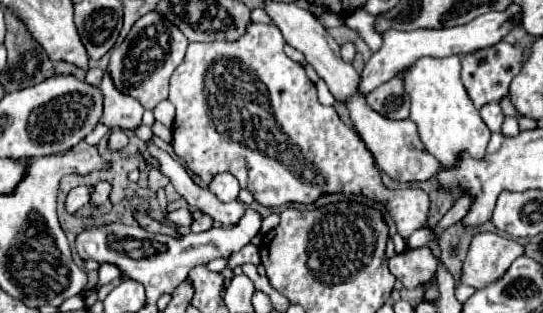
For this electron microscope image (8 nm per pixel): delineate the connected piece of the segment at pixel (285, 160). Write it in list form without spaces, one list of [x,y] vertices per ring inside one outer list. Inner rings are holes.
[[[253,24],[253,26],[249,26],[249,30],[247,30],[247,34],[245,34],[245,38],[239,38],[237,42],[191,42],[189,44],[189,48],[187,48],[187,54],[185,54],[185,60],[179,64],[179,68],[173,72],[173,78],[171,78],[171,88],[169,88],[169,102],[173,102],[173,106],[177,108],[177,118],[175,118],[175,124],[173,124],[173,148],[175,148],[175,154],[179,156],[179,158],[183,158],[185,160],[185,166],[193,172],[193,174],[197,174],[205,184],[209,184],[217,174],[221,174],[221,172],[229,172],[229,174],[233,174],[237,180],[239,180],[239,184],[241,184],[241,188],[247,188],[251,194],[253,194],[253,198],[255,198],[255,202],[257,204],[261,204],[261,206],[265,206],[265,208],[273,208],[273,206],[283,206],[283,204],[287,204],[287,202],[291,202],[291,204],[313,204],[317,198],[321,198],[321,196],[325,196],[325,194],[337,194],[337,192],[343,192],[343,194],[363,194],[363,196],[367,196],[367,198],[371,198],[371,200],[375,200],[375,202],[381,202],[381,204],[385,204],[385,208],[389,210],[389,214],[391,214],[391,218],[395,220],[395,224],[397,224],[397,232],[401,234],[401,238],[405,240],[405,244],[407,244],[407,240],[409,240],[409,236],[415,232],[415,230],[419,230],[419,228],[425,228],[427,226],[427,218],[429,218],[429,206],[431,206],[431,200],[429,200],[429,196],[427,196],[427,192],[425,190],[421,190],[421,188],[407,188],[407,190],[391,190],[391,188],[387,188],[385,184],[383,184],[383,180],[381,180],[381,172],[379,172],[379,168],[377,168],[377,164],[375,164],[375,158],[373,158],[373,154],[367,150],[367,146],[365,146],[365,142],[359,138],[359,134],[353,130],[353,128],[349,128],[347,124],[343,124],[341,120],[339,120],[339,116],[337,116],[337,112],[335,112],[335,108],[333,106],[323,106],[319,100],[317,100],[317,90],[315,90],[315,84],[307,78],[307,74],[305,74],[305,70],[303,70],[303,66],[301,64],[297,64],[297,62],[293,62],[291,58],[287,58],[287,54],[283,52],[283,46],[285,46],[285,40],[283,40],[283,34],[281,34],[281,30],[277,28],[277,26],[269,26],[269,24]]]

